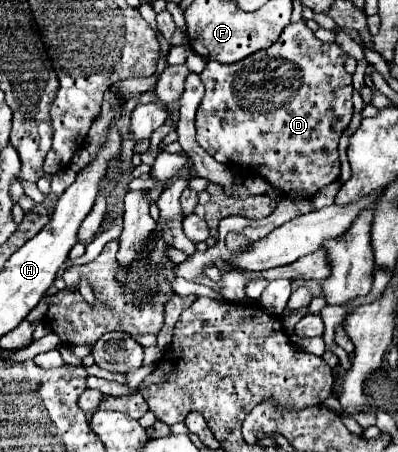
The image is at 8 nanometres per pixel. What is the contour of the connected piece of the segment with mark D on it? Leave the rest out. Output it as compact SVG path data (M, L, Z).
M301 21L301 23L289 23L283 29L283 35L277 39L277 43L273 43L267 51L259 51L255 55L249 55L247 59L231 65L231 67L223 67L221 63L209 61L205 71L201 73L201 81L205 85L205 97L197 109L197 119L195 119L195 127L197 127L197 143L211 155L215 157L219 163L227 165L227 167L239 167L245 173L251 175L261 175L269 185L281 189L281 193L289 199L311 199L321 187L333 183L335 179L339 179L341 167L339 167L339 153L337 153L337 145L339 145L339 137L341 133L347 129L347 125L351 123L353 117L353 103L351 103L351 95L353 95L353 85L351 85L351 75L343 69L347 55L343 53L343 49L337 43L321 43L319 39L313 37L313 31Z

